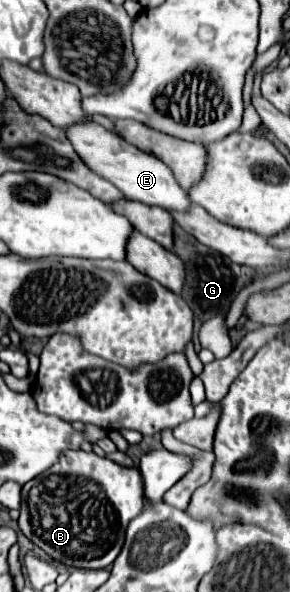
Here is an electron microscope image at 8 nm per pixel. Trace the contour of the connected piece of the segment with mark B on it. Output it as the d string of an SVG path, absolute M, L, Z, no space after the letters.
M77 449L61 453L59 463L23 485L19 527L27 539L63 565L105 569L123 547L129 521L141 511L143 481L135 467L121 467L107 457Z

